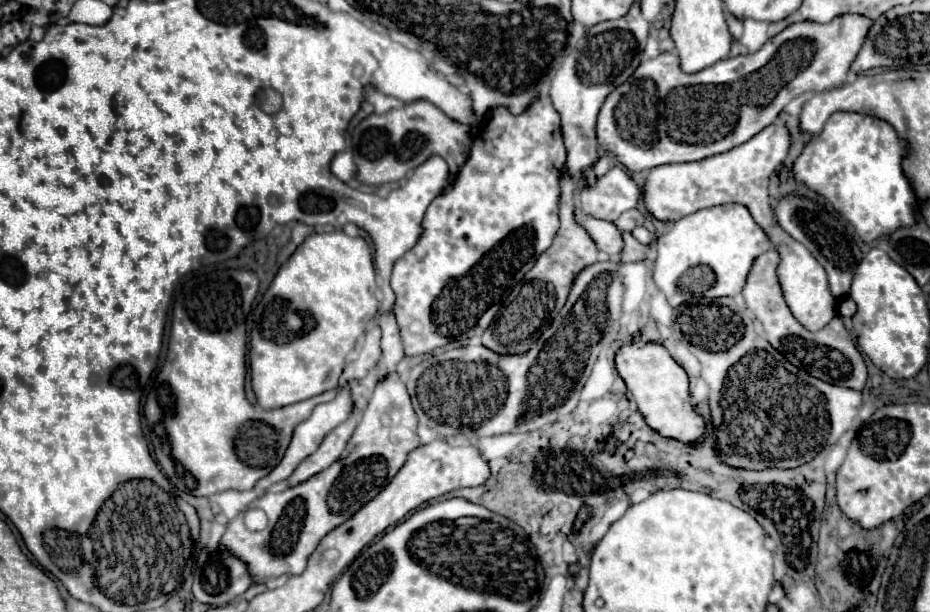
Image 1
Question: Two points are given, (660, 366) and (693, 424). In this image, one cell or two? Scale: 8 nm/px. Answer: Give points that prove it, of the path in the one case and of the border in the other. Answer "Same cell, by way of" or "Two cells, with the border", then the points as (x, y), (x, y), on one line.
Same cell, by way of (672, 396)

